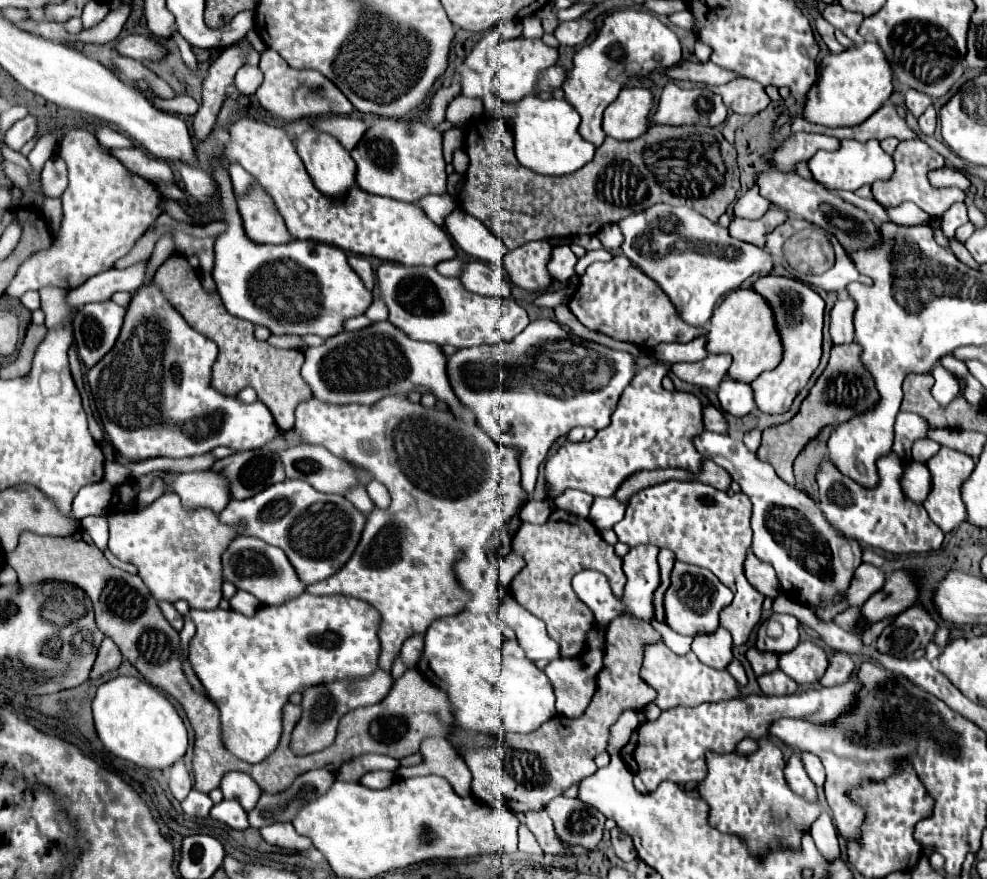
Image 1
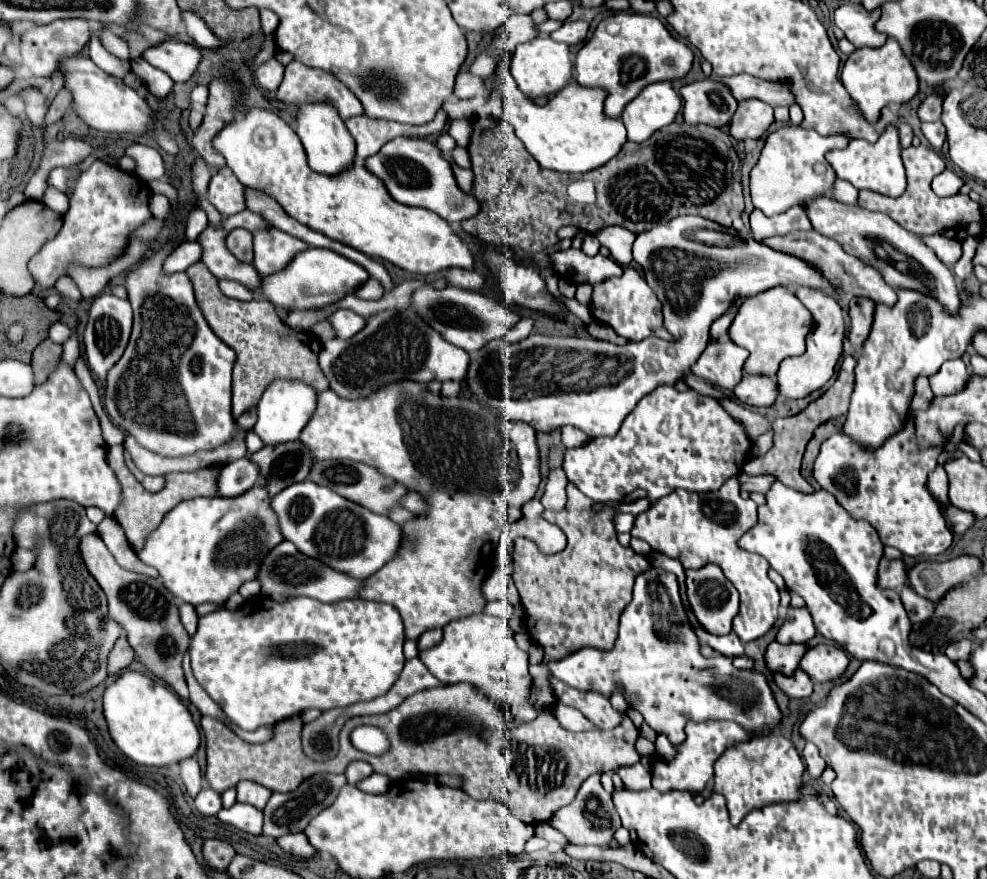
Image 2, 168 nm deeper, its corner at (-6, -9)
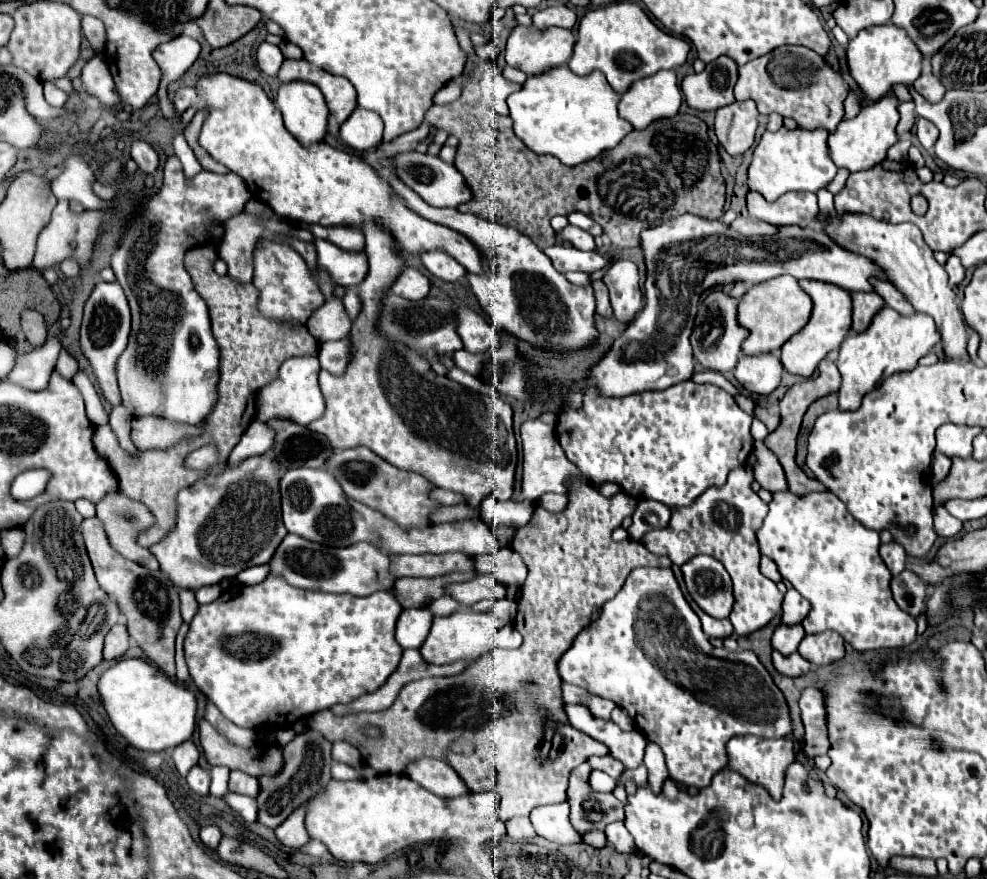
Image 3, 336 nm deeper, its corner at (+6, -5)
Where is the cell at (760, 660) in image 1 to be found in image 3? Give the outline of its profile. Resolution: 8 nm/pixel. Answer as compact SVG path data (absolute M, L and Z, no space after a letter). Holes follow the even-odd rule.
M778 626L772 634L772 650L778 650L782 656L798 650L798 644L804 638L802 626Z

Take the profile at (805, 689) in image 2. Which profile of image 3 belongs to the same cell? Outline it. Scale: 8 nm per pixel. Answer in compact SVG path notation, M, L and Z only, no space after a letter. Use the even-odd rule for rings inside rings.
M772 652L772 662L774 662L774 668L782 674L782 676L788 676L788 678L800 678L800 676L804 676L806 672L808 672L808 668L810 668L810 664L804 660L804 658L800 658L800 654L798 652L794 652L794 654L790 654L790 656L780 656L778 652Z

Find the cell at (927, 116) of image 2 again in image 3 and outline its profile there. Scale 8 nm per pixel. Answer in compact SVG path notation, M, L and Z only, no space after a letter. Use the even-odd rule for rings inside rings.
M924 66L920 78L914 82L916 92L920 92L928 102L938 102L944 96L944 86L942 82L930 72L928 66Z

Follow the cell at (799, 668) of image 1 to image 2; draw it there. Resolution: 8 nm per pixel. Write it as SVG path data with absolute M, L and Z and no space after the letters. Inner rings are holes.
M818 644L808 648L800 660L800 668L810 674L814 682L832 682L844 674L850 664L850 656L836 644Z

